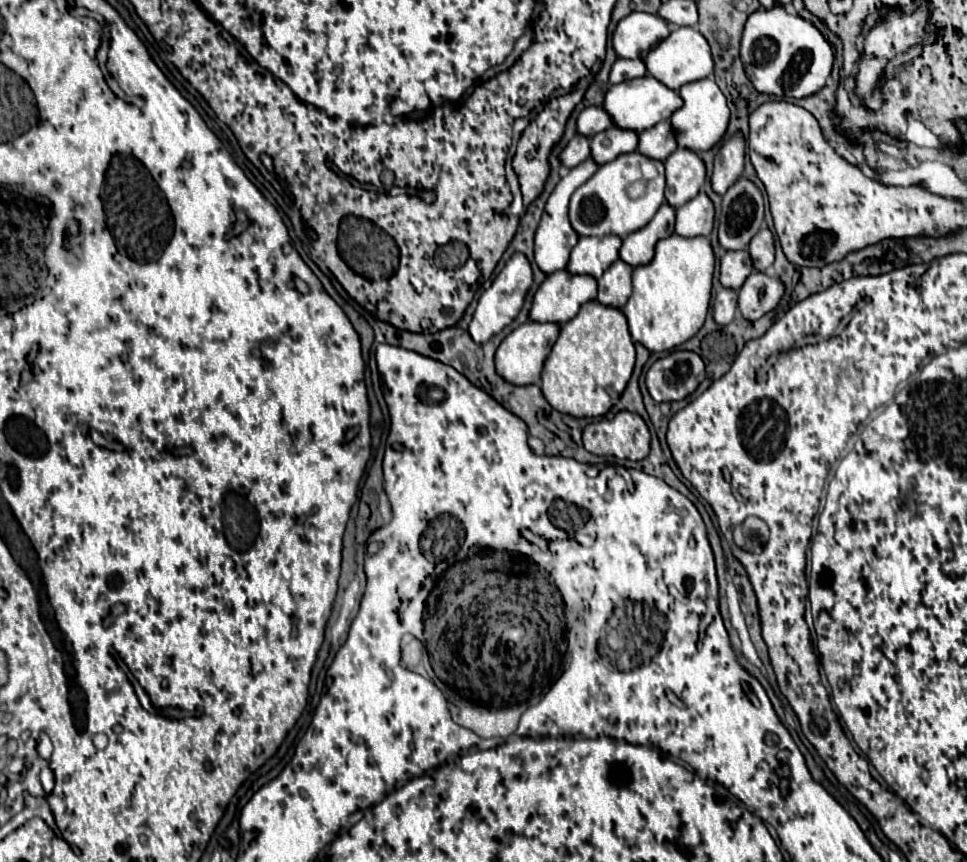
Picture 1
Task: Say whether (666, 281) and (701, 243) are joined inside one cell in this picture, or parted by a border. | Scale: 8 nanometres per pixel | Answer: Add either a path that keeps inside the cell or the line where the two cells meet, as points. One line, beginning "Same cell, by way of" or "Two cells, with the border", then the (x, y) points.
Same cell, by way of (680, 258)

